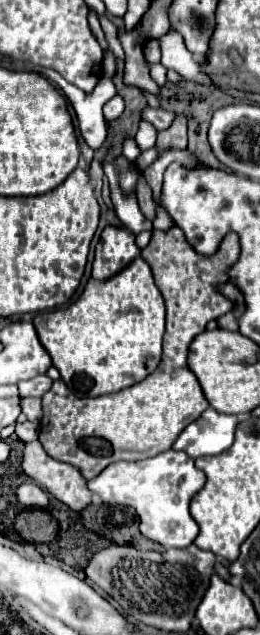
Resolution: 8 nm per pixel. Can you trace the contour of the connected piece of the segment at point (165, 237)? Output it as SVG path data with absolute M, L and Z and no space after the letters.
M174 226L166 232L154 230L150 244L142 250L142 258L150 264L156 286L160 288L160 292L166 300L166 334L164 334L162 360L160 360L158 368L152 374L148 374L142 382L138 382L130 388L124 388L120 392L112 392L106 396L98 396L98 398L76 398L68 390L64 380L56 380L52 384L52 388L42 398L44 418L42 418L42 430L40 430L40 442L52 458L78 466L82 470L84 478L92 480L112 462L144 460L144 458L156 456L164 450L172 448L172 442L186 428L186 424L194 422L208 408L208 400L204 398L204 392L202 392L196 376L188 368L186 356L188 356L188 346L190 346L192 338L196 334L204 332L204 328L210 320L216 320L222 314L232 310L234 304L218 292L216 284L222 286L228 282L228 270L238 260L238 256L240 256L240 240L238 240L238 234L234 234L234 232L224 236L224 240L220 242L218 250L212 256L202 256L188 244L184 232L178 230L178 226Z

